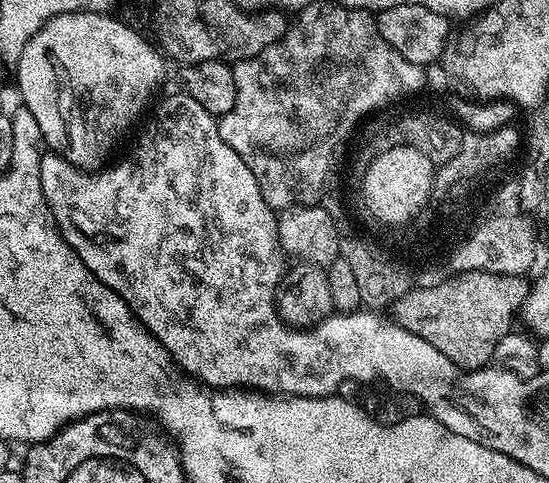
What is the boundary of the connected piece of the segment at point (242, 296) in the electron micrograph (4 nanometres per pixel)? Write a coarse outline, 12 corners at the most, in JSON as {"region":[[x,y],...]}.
{"region":[[175,91],[138,158],[46,155],[58,232],[203,386],[329,397],[275,210]]}

